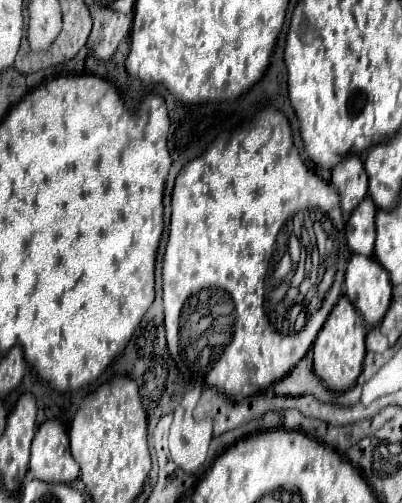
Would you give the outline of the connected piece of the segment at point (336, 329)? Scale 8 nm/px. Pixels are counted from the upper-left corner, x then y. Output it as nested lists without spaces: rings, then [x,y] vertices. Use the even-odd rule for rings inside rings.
[[[340,297],[338,303],[334,305],[332,313],[328,315],[324,327],[320,329],[312,351],[314,351],[314,373],[324,381],[324,385],[332,391],[346,391],[356,383],[356,377],[362,371],[362,361],[364,361],[364,335],[366,335],[366,325],[360,313],[356,313],[356,307],[348,301],[348,297]]]

